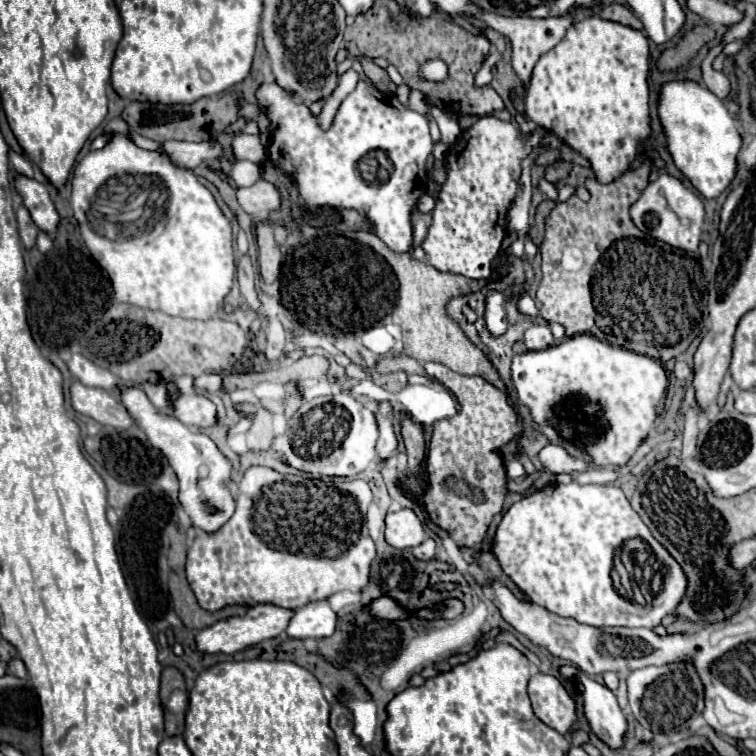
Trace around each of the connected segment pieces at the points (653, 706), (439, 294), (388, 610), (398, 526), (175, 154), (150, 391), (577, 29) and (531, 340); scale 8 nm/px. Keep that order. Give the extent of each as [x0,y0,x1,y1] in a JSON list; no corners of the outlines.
[[628,661,704,733],[388,253,496,377],[368,597,406,621],[386,509,426,549],[162,141,222,169],[144,385,174,413],[526,17,650,183],[524,323,554,351]]

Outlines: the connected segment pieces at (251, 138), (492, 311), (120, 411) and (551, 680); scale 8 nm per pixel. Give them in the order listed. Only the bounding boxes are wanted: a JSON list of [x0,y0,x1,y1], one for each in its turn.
[[232,135,264,161],[486,291,508,335],[70,381,132,429],[528,673,576,735]]

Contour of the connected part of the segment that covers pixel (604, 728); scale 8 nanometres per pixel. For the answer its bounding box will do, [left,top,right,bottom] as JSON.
[560,665,626,749]

